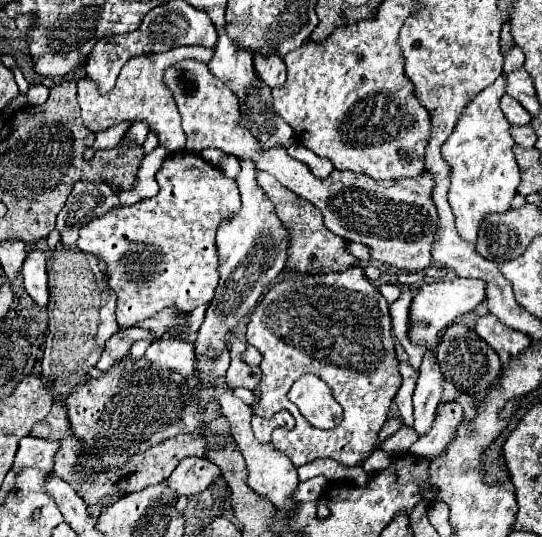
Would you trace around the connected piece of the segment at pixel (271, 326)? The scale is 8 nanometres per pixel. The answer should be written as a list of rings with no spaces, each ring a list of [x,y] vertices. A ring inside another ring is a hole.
[[[360,266],[348,268],[344,272],[320,274],[320,276],[294,276],[284,278],[274,284],[258,306],[252,310],[248,330],[248,344],[256,346],[262,352],[262,380],[256,388],[260,394],[260,402],[252,408],[254,414],[262,418],[272,418],[282,408],[288,410],[296,418],[296,428],[274,428],[272,446],[284,452],[292,464],[304,466],[316,458],[334,458],[344,466],[358,466],[364,458],[368,458],[376,446],[376,434],[380,434],[380,426],[384,426],[388,408],[398,388],[402,386],[402,374],[398,370],[398,354],[392,338],[392,322],[388,318],[388,302],[386,298],[370,284]],[[304,374],[318,374],[330,388],[334,398],[344,410],[342,422],[332,430],[318,430],[300,414],[296,404],[288,402],[290,386]]]

